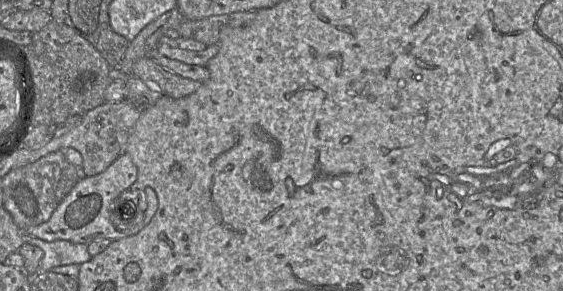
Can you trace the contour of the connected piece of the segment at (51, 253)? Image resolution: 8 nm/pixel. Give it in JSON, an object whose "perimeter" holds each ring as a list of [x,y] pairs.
{"perimeter":[[[26,233],[25,240],[41,248],[44,252],[39,264],[39,272],[48,272],[56,266],[80,265],[91,258],[88,245],[83,243],[73,243],[67,240],[45,241],[37,237],[27,236]]]}

